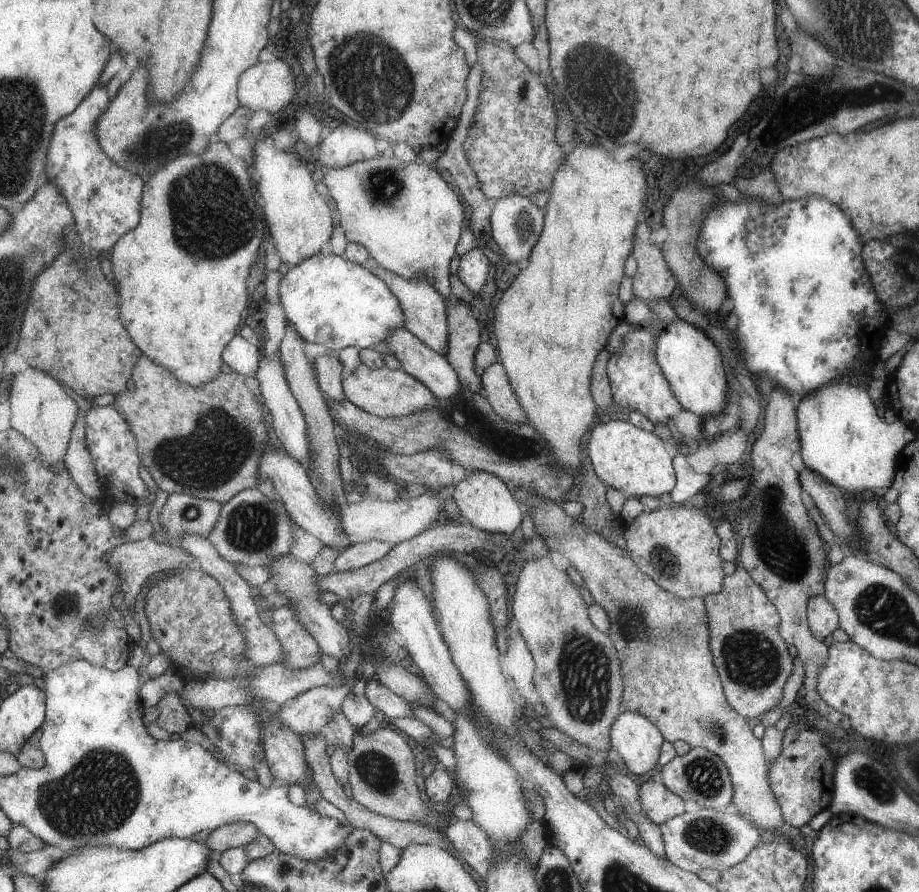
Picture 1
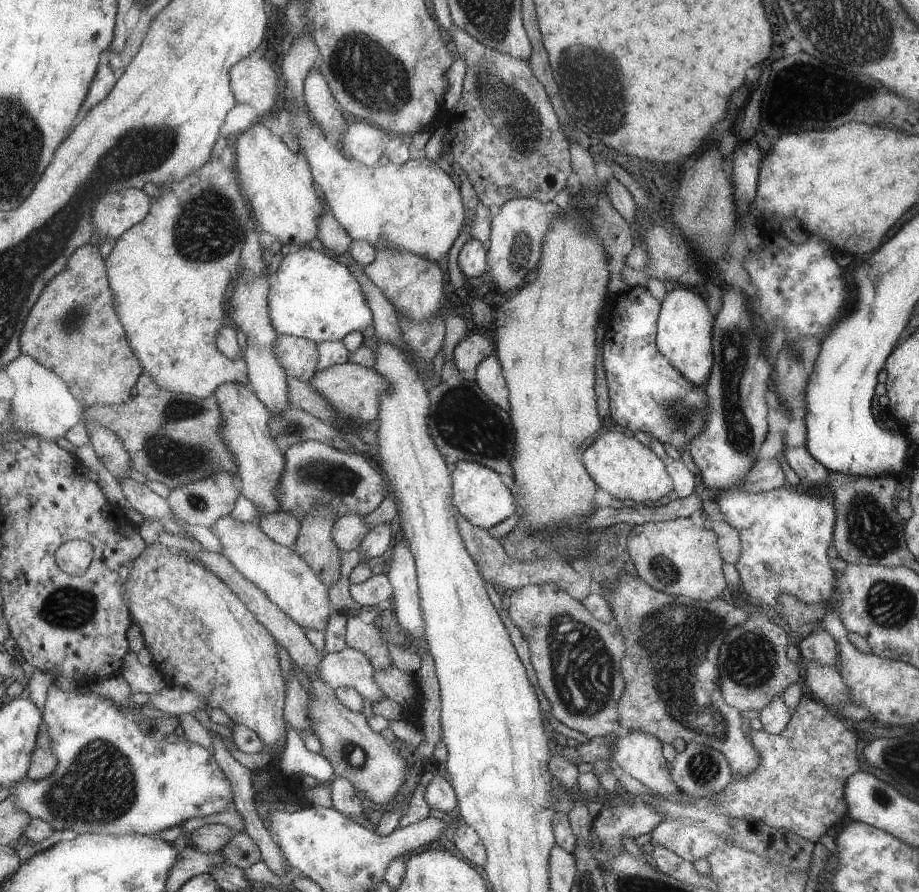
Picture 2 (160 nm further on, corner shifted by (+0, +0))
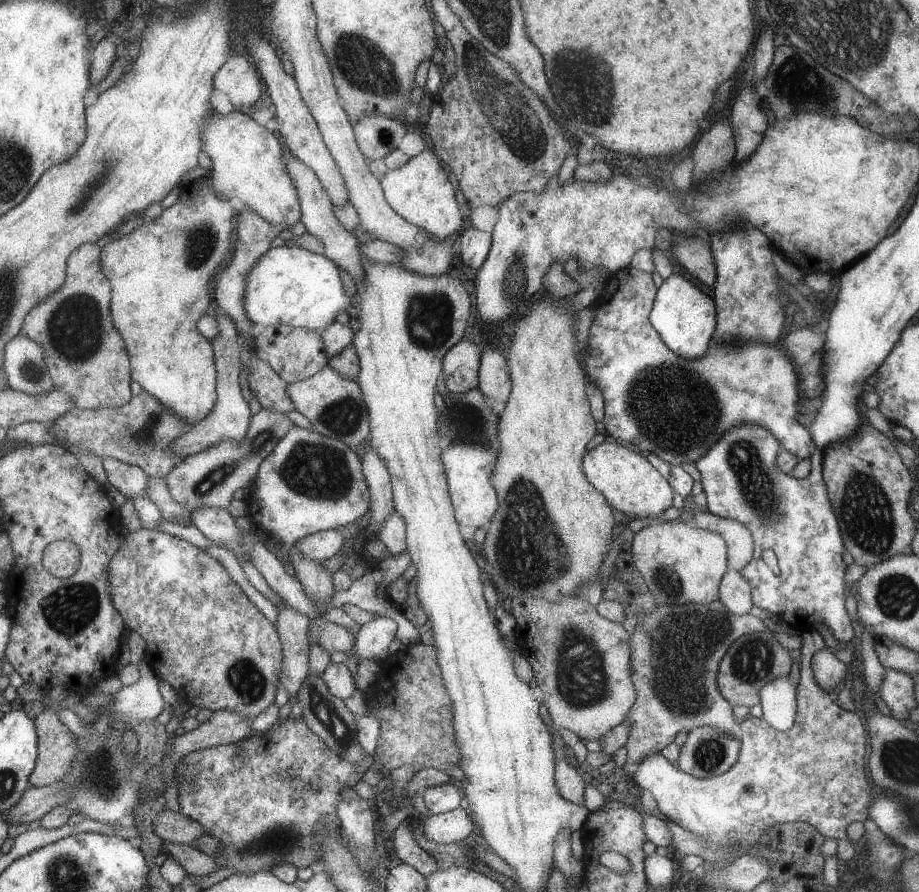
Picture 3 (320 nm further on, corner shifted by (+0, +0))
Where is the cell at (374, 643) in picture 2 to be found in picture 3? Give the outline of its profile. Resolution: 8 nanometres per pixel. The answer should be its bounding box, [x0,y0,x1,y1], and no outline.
[306,616,355,654]

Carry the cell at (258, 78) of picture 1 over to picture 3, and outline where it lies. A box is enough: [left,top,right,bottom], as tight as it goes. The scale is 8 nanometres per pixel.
[213,53,261,111]

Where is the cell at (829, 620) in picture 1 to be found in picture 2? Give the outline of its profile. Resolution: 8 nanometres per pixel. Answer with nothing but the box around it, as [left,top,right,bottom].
[798,622,837,666]

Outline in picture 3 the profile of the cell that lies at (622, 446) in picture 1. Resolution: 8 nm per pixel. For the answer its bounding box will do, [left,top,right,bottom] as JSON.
[582,439,673,519]

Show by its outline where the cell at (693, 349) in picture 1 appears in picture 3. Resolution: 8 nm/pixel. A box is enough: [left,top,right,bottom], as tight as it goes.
[649,272,717,360]

